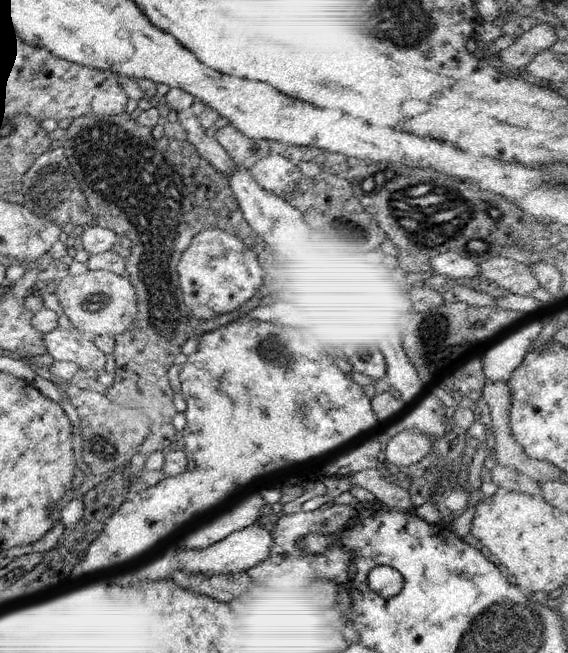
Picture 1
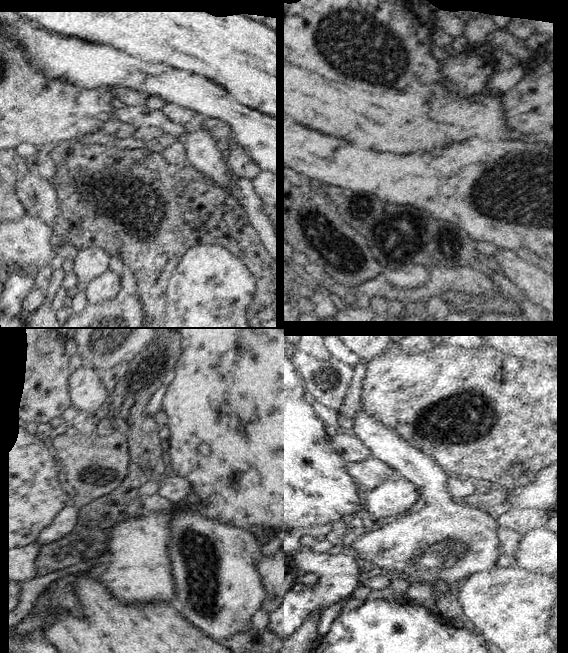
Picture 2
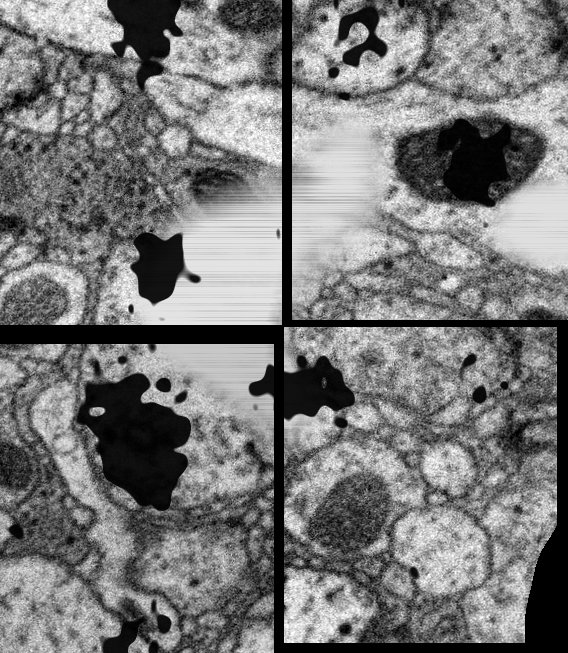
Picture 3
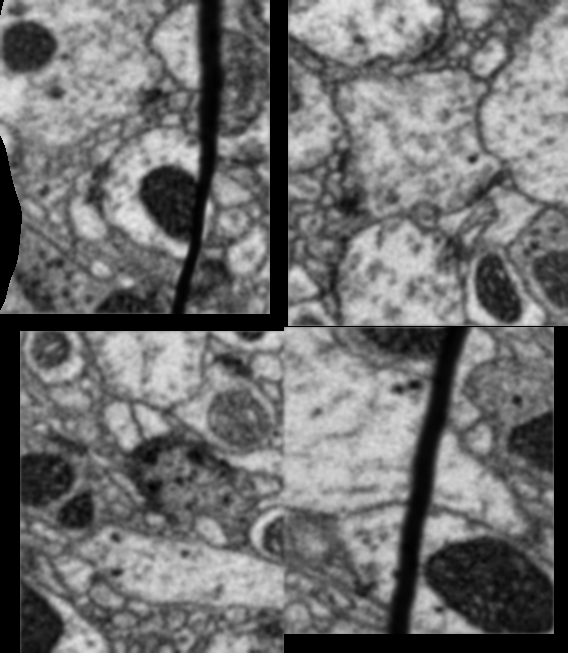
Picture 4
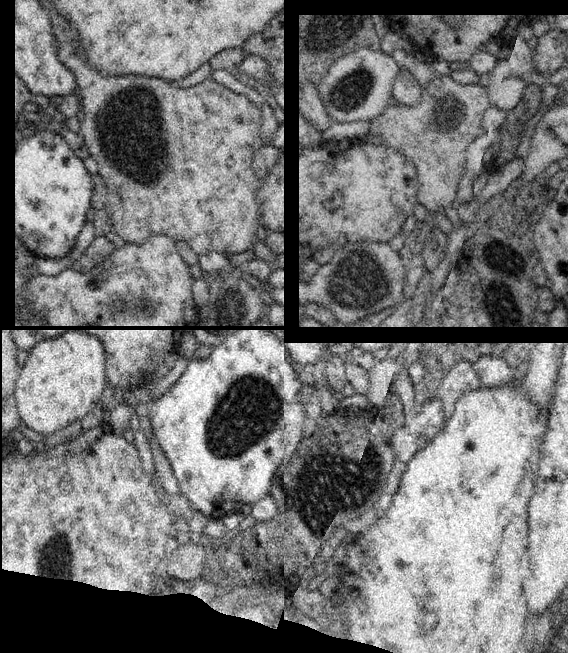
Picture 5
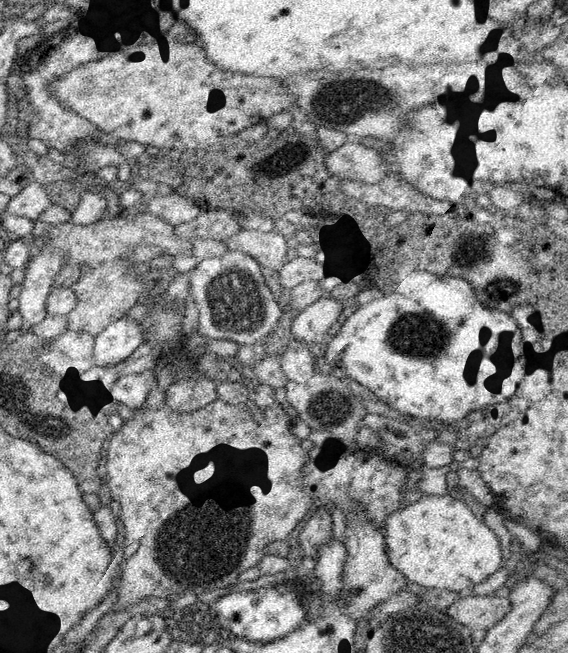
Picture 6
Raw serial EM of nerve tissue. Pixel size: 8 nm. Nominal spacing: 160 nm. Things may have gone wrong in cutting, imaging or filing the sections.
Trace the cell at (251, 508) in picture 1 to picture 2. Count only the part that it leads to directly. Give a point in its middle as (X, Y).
(214, 564)

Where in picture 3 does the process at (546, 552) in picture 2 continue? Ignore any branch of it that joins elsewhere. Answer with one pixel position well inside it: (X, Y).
(447, 467)

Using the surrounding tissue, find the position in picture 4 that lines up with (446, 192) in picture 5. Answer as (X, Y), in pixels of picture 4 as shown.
(163, 429)

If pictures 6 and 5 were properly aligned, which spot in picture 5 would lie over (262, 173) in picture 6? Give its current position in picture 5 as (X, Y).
(500, 299)

